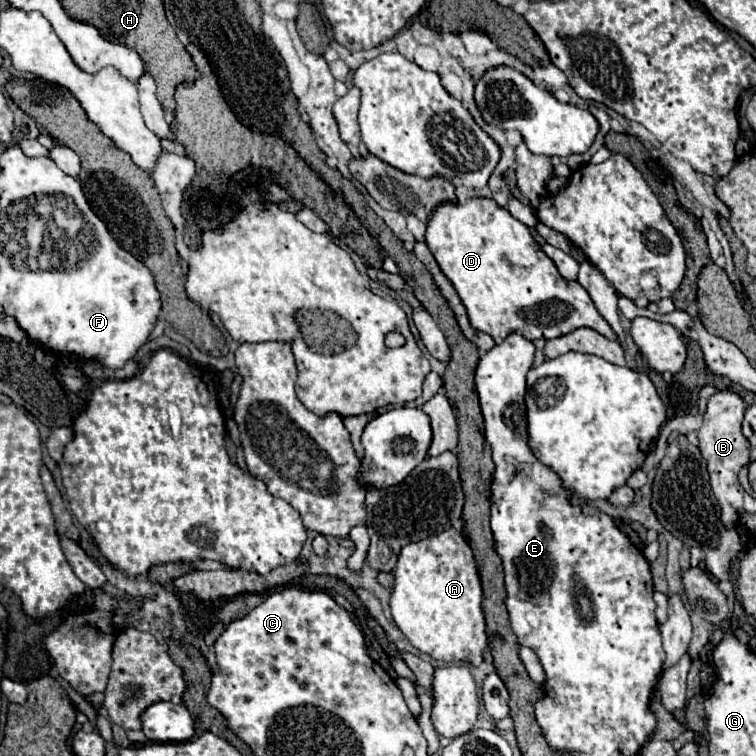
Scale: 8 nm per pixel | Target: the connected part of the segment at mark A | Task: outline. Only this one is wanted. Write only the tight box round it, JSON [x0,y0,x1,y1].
[391,529,489,667]

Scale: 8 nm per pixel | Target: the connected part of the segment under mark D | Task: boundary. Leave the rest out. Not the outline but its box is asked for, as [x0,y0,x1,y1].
[425,197,617,341]

